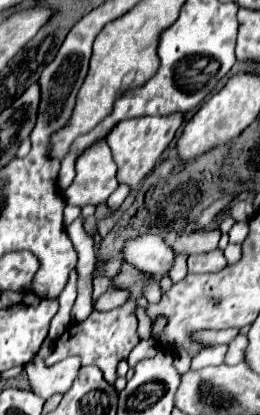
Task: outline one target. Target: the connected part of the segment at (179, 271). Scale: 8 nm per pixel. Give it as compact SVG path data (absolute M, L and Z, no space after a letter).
M176 254L176 262L172 270L168 272L168 276L172 278L172 282L180 282L186 276L186 256L184 254Z

